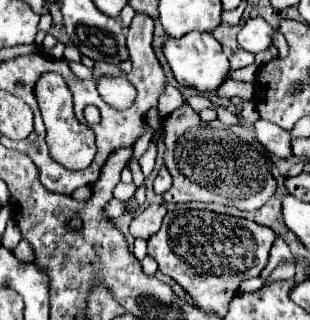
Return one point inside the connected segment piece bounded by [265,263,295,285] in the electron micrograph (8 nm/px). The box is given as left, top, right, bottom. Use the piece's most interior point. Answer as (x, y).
(285, 271)

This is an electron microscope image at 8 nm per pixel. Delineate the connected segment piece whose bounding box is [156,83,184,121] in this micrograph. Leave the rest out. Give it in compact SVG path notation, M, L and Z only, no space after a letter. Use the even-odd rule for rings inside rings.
M166 83L166 85L164 85L162 95L158 97L158 105L156 105L158 115L160 115L160 121L162 121L164 117L168 117L174 109L178 109L182 103L184 103L184 99L182 99L180 91L178 91L174 85Z

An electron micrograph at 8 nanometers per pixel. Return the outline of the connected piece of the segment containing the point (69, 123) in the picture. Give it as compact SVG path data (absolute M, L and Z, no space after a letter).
M46 73L44 77L40 77L40 81L36 83L36 99L46 125L46 145L50 149L52 159L70 171L86 169L96 155L94 131L76 119L72 93L66 87L64 79L58 73Z

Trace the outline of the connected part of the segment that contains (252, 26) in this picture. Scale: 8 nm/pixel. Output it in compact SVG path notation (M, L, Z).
M252 17L242 27L242 31L238 35L238 43L244 51L260 53L260 51L266 51L270 47L272 35L274 35L274 27L266 19Z

